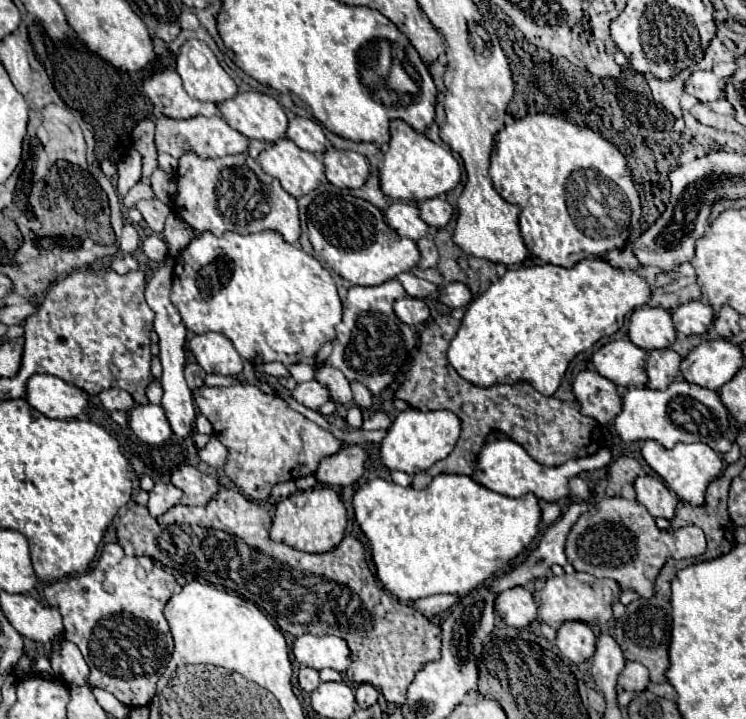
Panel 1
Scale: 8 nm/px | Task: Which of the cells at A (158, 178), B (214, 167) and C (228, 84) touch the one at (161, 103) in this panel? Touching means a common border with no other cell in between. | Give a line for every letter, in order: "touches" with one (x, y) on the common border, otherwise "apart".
A: apart
B: apart
C: touches (187, 92)

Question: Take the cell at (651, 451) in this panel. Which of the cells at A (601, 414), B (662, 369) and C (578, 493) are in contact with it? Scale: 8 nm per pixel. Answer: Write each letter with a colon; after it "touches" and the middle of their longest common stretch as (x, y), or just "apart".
A: apart
B: apart
C: apart

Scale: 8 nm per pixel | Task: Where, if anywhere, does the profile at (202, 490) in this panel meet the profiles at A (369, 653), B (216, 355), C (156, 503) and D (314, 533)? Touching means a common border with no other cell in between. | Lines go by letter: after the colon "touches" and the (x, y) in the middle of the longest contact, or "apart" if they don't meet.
A: touches (203, 504)
B: apart
C: touches (178, 488)
D: apart

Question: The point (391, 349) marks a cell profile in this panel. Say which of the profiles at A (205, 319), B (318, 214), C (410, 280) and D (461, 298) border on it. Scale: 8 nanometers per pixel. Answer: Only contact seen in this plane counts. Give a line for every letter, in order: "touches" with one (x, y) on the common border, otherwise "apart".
A: touches (339, 322)
B: touches (373, 285)
C: touches (401, 286)
D: apart

